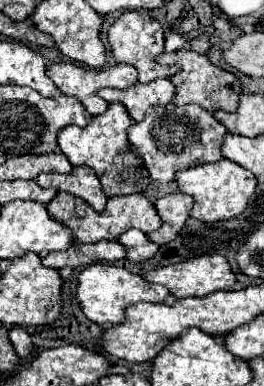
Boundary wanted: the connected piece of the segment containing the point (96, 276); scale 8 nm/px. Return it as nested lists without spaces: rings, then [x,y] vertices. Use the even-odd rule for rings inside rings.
[[[90,265],[86,269],[82,269],[78,275],[78,291],[76,291],[76,299],[80,303],[80,309],[84,311],[86,319],[90,319],[92,323],[98,325],[118,325],[120,321],[124,321],[124,309],[134,303],[140,301],[148,301],[148,303],[162,303],[164,299],[170,297],[168,289],[164,289],[162,285],[154,285],[144,281],[140,275],[134,275],[122,267],[110,267],[110,265]]]

